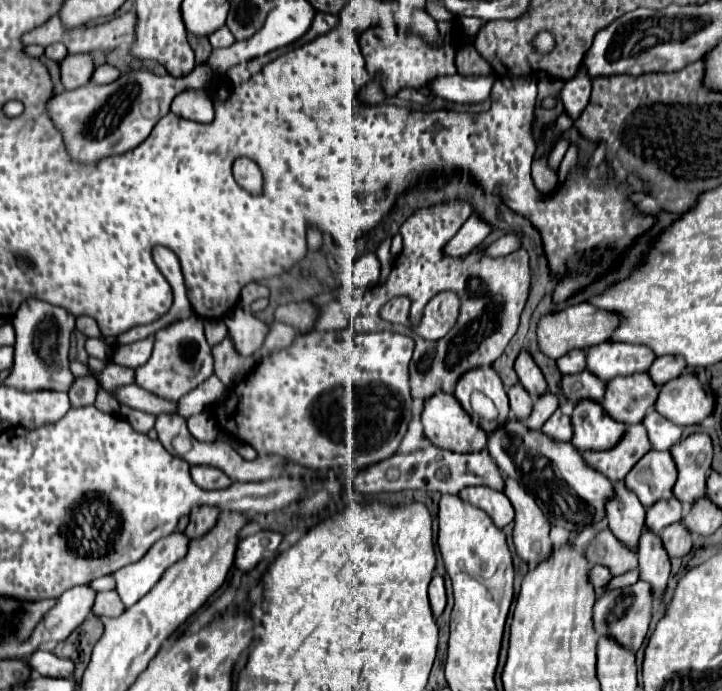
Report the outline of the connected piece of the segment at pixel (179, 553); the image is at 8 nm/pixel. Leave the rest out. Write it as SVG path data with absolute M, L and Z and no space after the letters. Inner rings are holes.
M171 533L169 537L157 541L141 561L113 573L117 581L117 593L125 607L135 605L143 595L147 595L161 579L161 575L173 563L185 557L187 545L189 539L185 539L185 533Z

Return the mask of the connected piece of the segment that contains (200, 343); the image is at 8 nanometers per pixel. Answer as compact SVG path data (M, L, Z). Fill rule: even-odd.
M191 315L189 319L175 321L173 325L157 331L151 359L135 373L139 387L169 401L179 401L185 393L203 383L209 375L213 375L211 345L203 335L203 321L197 315Z

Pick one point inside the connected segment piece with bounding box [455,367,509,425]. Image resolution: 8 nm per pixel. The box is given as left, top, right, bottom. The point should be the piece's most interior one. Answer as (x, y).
(485, 379)

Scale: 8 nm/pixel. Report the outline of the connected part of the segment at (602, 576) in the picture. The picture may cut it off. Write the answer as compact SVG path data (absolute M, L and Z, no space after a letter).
M595 565L593 569L591 569L591 583L593 583L593 587L595 589L603 589L609 581L611 581L611 573L609 573L609 569L605 569L603 565Z

